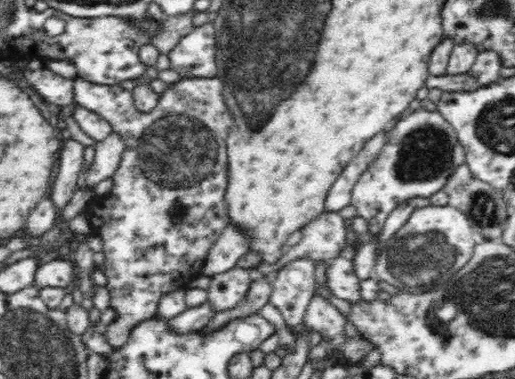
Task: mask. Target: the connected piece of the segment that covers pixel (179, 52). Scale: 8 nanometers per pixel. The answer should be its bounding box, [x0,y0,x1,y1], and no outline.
[168,21,216,76]

